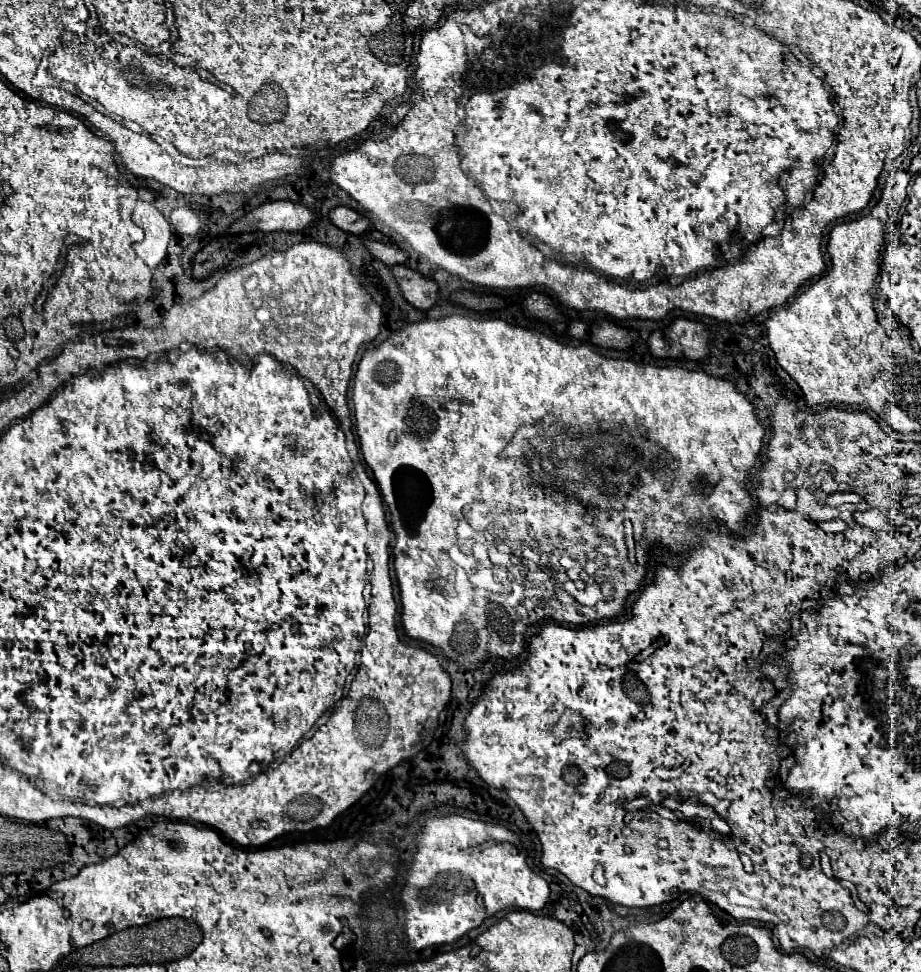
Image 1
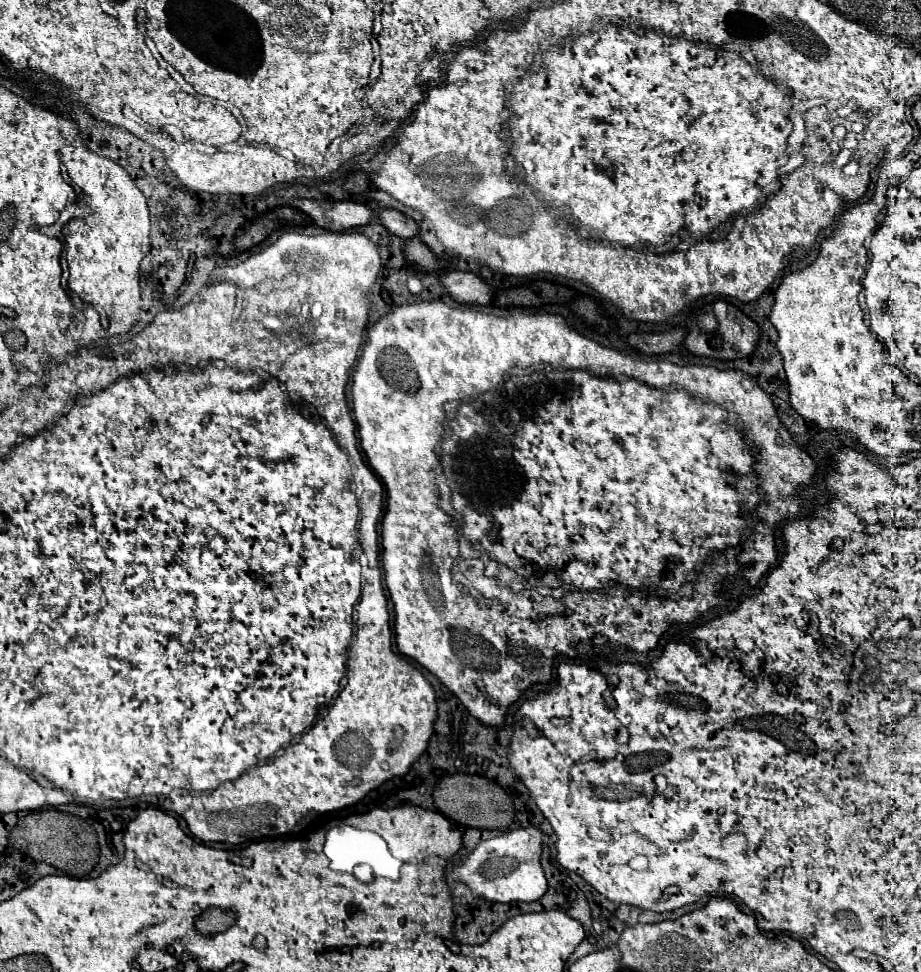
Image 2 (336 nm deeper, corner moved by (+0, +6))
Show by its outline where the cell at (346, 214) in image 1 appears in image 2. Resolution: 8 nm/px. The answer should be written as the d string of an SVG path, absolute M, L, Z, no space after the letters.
M382 209L378 213L382 225L394 233L396 237L402 237L402 239L410 239L410 237L416 237L418 235L418 225L414 219L406 217L404 213L396 211L396 209Z

